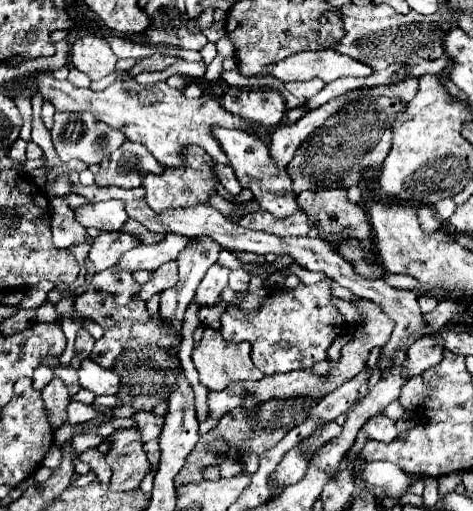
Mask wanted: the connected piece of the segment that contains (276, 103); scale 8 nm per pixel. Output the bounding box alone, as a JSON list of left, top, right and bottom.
[221,89,285,127]

